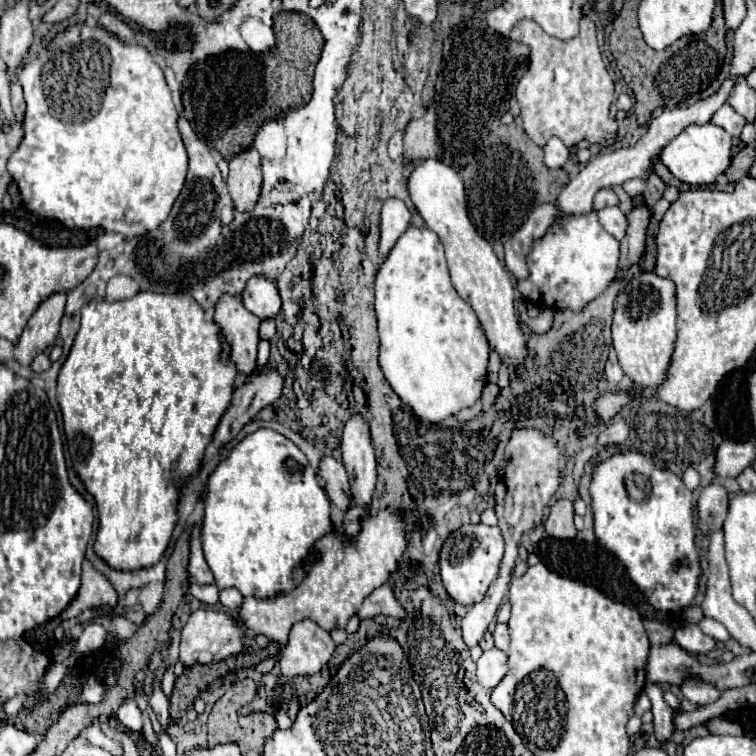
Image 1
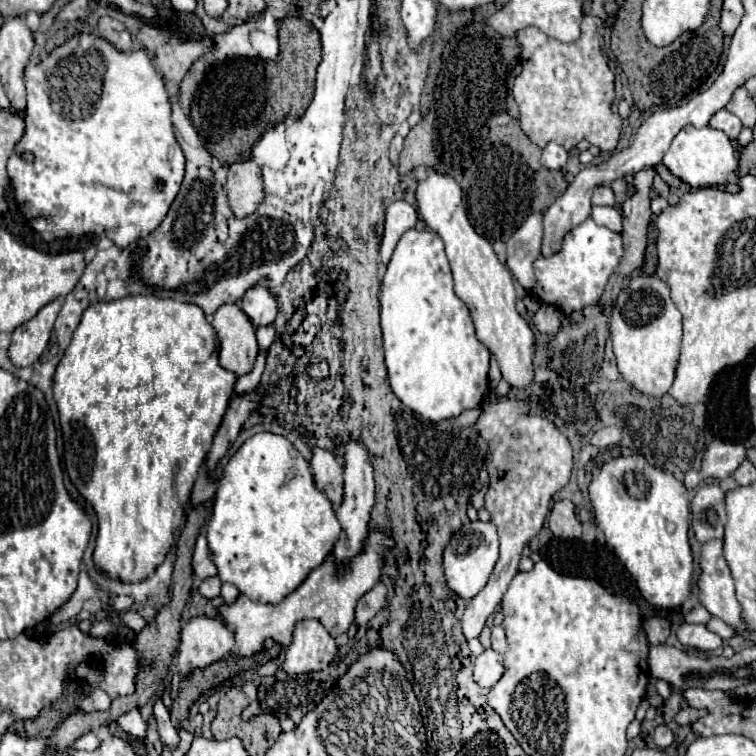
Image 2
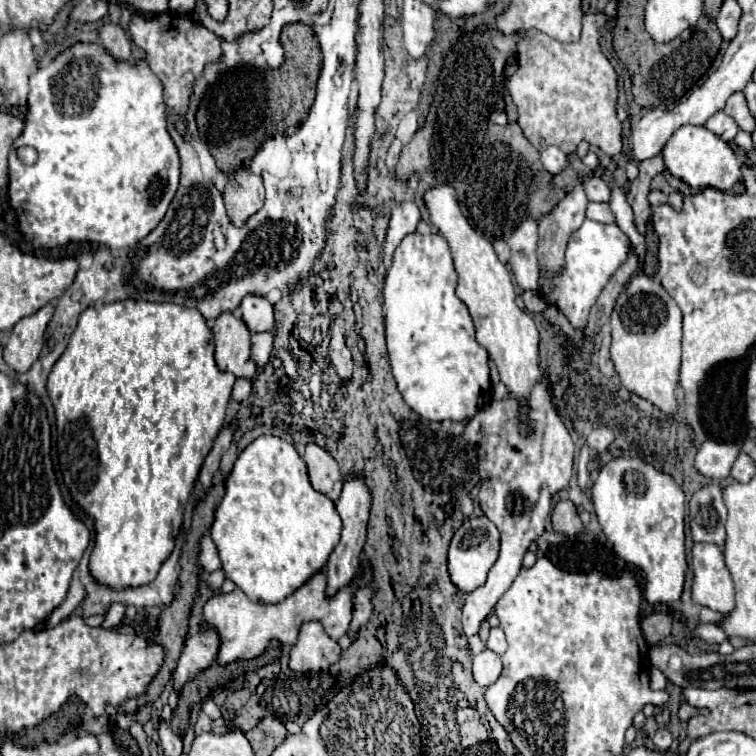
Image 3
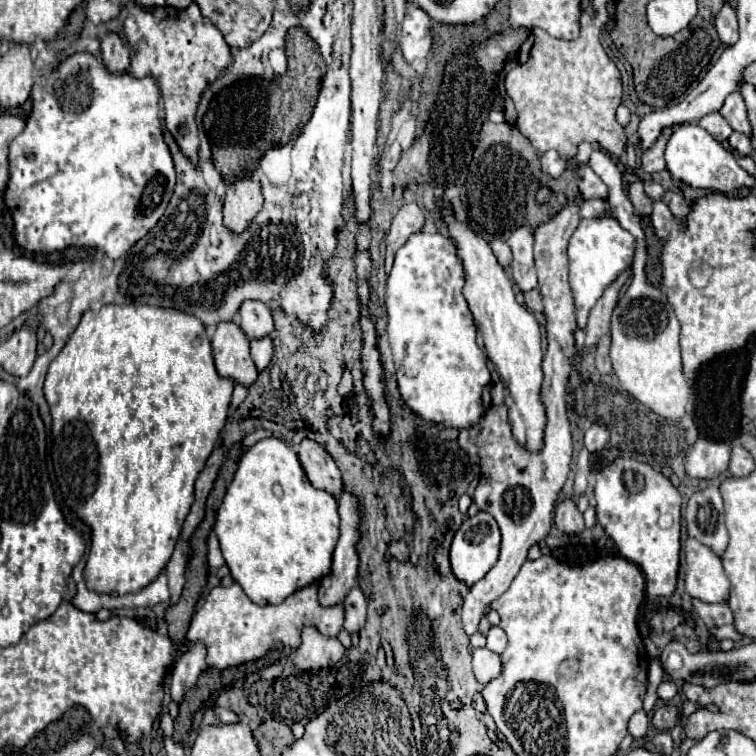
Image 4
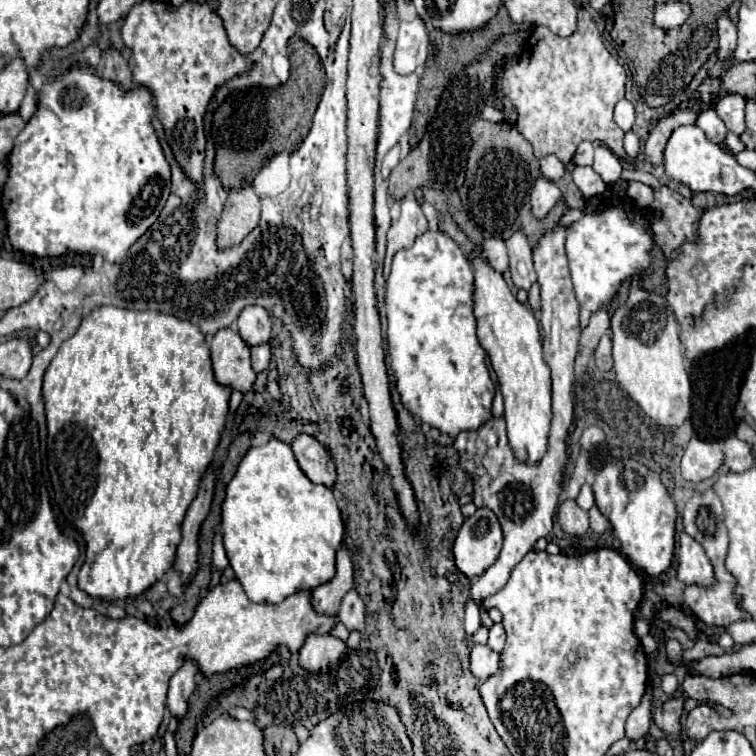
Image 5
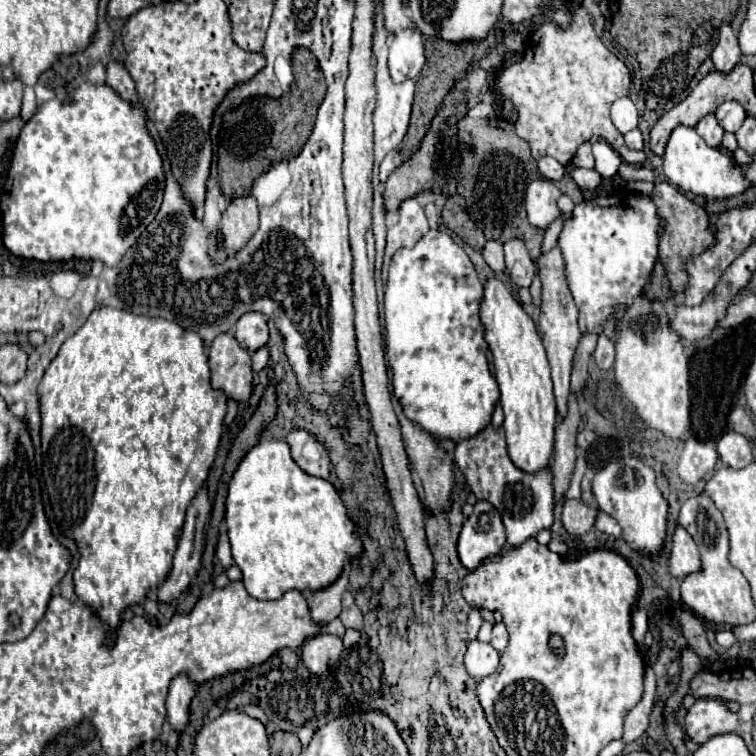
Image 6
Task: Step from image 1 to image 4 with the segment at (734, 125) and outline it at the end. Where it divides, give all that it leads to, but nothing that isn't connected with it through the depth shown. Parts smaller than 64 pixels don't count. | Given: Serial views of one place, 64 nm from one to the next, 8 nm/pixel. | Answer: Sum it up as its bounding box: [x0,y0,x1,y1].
[698,112,734,142]

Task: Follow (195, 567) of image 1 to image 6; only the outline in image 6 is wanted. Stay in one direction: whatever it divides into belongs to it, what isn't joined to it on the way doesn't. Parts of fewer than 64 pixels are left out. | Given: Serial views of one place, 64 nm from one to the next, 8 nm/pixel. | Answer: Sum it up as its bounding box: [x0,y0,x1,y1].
[216,530,234,568]

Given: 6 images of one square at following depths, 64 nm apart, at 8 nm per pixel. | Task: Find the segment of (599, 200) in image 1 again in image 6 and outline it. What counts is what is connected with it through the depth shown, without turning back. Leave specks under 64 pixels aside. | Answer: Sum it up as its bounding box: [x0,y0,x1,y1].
[572,168,602,192]

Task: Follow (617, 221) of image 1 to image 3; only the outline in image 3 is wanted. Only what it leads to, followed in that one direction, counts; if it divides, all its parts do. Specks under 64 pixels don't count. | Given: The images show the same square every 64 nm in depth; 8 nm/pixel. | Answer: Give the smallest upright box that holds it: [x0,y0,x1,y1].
[586,202,616,224]

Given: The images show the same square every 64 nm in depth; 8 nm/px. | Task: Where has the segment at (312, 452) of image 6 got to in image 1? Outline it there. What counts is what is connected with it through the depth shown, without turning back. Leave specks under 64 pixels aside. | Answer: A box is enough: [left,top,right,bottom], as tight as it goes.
[320,456,352,512]

